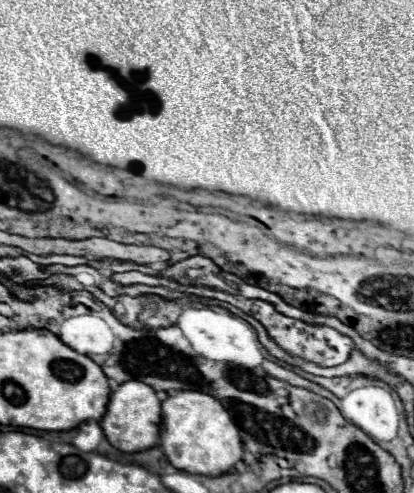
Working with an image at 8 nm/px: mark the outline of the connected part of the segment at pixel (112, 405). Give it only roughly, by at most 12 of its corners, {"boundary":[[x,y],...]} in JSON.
{"boundary":[[140,380],[122,382],[100,426],[122,452],[158,444],[160,400]]}

